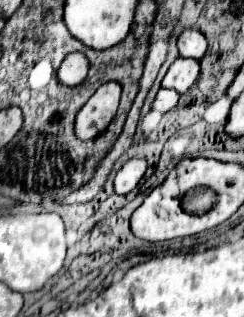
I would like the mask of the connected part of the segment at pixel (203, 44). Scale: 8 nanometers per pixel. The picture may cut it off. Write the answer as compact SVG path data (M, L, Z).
M188 28L184 30L184 34L178 38L178 50L180 50L180 56L182 58L194 58L194 60L200 60L206 50L208 50L208 42L204 38L204 34L200 34L198 30L194 28Z

